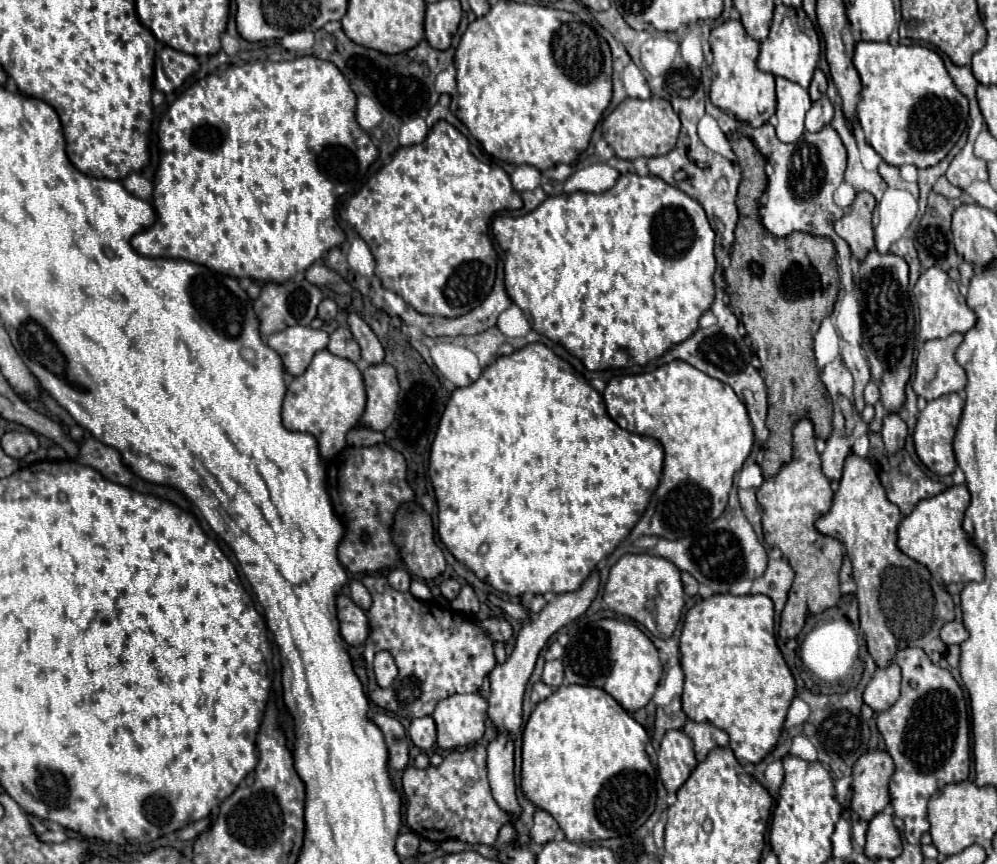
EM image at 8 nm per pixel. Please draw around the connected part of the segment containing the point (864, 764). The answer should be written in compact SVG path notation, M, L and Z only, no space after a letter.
M887 751L865 753L853 765L853 797L851 809L863 821L871 821L889 805L889 781L893 775L893 759Z

